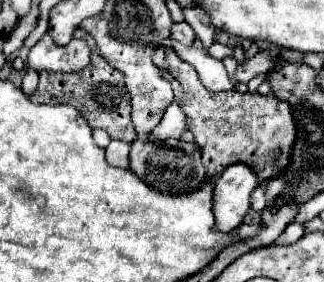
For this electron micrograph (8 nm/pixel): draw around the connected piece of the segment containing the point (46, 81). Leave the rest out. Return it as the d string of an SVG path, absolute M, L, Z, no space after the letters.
M77 28L75 36L83 38L91 46L93 62L85 70L73 72L73 74L41 72L39 86L37 86L35 94L31 96L31 100L35 104L73 104L87 118L91 128L103 128L115 140L133 142L135 128L133 128L133 122L131 122L129 92L125 90L123 74L117 68L109 66L109 62L105 62L105 58L101 58L101 54L97 54L97 42L93 42L91 34L87 30Z

